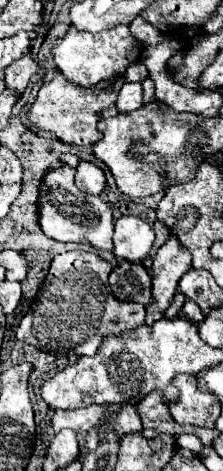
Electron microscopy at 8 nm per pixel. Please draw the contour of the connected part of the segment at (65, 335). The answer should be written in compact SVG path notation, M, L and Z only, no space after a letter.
M70 250L70 252L56 254L50 264L50 272L48 272L46 280L40 286L38 296L34 298L30 310L26 312L20 326L16 328L16 338L26 344L36 346L38 350L54 354L54 356L94 356L106 336L122 336L122 332L128 332L128 328L132 330L132 328L138 328L140 324L144 324L146 310L142 304L118 302L110 294L110 290L108 290L110 270L112 270L112 266L94 252Z

